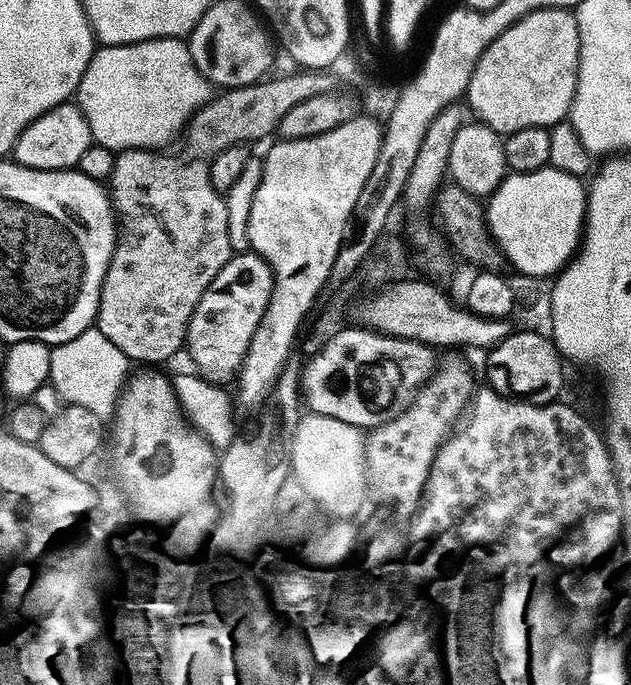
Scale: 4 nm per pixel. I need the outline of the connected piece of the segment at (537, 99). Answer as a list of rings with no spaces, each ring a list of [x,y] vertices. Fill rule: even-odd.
[[[547,8],[534,10],[534,14],[526,14],[510,30],[498,34],[494,42],[478,58],[478,66],[474,66],[474,74],[470,78],[470,86],[466,93],[467,107],[477,121],[490,126],[494,131],[507,134],[514,130],[527,128],[551,129],[560,119],[567,117],[572,111],[572,99],[576,93],[576,75],[578,74],[578,58],[580,57],[580,35],[578,26],[581,21],[575,11],[567,8]]]

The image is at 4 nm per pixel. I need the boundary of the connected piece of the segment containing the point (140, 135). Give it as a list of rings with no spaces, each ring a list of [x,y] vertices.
[[[167,36],[166,38],[154,38],[153,40],[143,40],[137,44],[109,44],[107,46],[97,47],[92,53],[90,62],[86,66],[86,74],[82,74],[82,82],[76,88],[74,97],[75,103],[80,105],[82,114],[88,119],[89,126],[92,127],[92,139],[97,144],[106,146],[113,150],[127,150],[130,148],[142,148],[145,150],[155,149],[157,146],[155,136],[156,132],[152,128],[148,128],[148,124],[152,124],[155,120],[180,120],[185,119],[184,116],[184,88],[188,88],[192,83],[198,80],[196,64],[192,61],[192,49],[183,39],[175,36]]]

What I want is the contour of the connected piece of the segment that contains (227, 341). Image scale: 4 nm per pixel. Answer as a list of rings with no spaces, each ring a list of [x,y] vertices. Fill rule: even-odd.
[[[247,250],[233,255],[232,259],[218,270],[212,279],[212,285],[205,291],[204,297],[197,302],[192,316],[188,319],[188,335],[186,337],[186,352],[192,355],[192,360],[197,364],[199,375],[209,381],[228,380],[237,375],[244,363],[244,358],[251,344],[252,335],[260,320],[264,318],[264,311],[272,300],[274,277],[271,266],[257,253]]]

